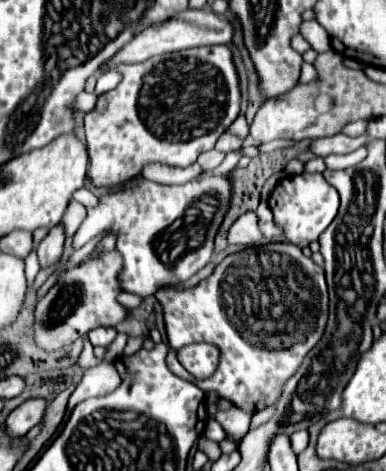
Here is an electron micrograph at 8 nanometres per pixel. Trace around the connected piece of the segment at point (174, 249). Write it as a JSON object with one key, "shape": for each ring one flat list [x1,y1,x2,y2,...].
{"shape":[[216,174,206,176,202,180,194,178,182,186,164,186,146,178,138,178,138,184,134,188,122,188,116,192,108,192,100,196,98,204,88,208,86,218,82,220,80,228,76,230,72,238,72,248,78,250,92,238,100,234,116,234,116,250,122,256,122,270,118,274,120,286,124,292,138,294,142,298,154,296,160,288,176,282,184,282,190,276,194,276,198,270,202,270,214,252,214,236,222,224,222,218,226,216,226,210,230,208,232,198,232,176,230,174]]}

